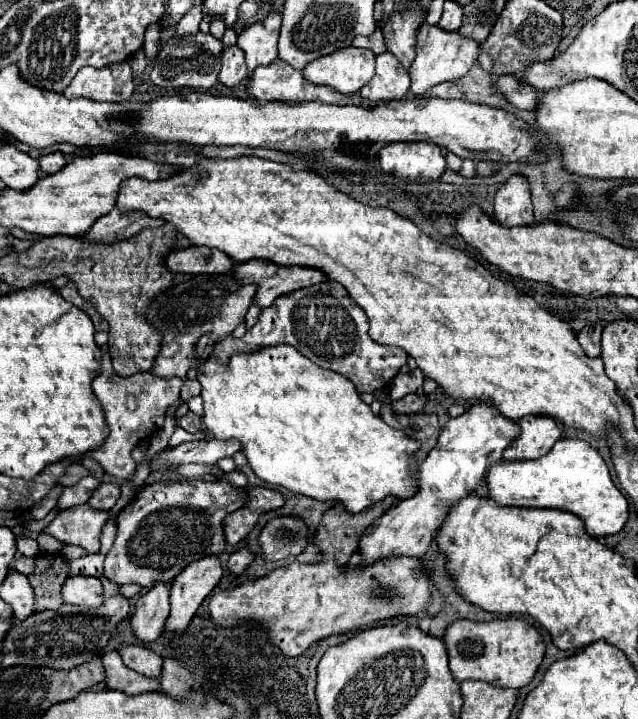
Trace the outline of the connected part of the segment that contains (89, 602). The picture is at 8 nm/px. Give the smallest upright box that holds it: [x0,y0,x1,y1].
[61,577,103,607]

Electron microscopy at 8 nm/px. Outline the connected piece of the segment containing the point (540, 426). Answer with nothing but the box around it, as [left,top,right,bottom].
[503,415,563,461]

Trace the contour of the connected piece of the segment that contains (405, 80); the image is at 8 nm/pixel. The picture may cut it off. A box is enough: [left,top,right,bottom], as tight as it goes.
[359,53,409,103]

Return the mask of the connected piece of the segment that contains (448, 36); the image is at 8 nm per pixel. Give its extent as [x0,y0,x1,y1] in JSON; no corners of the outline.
[411,25,479,95]

